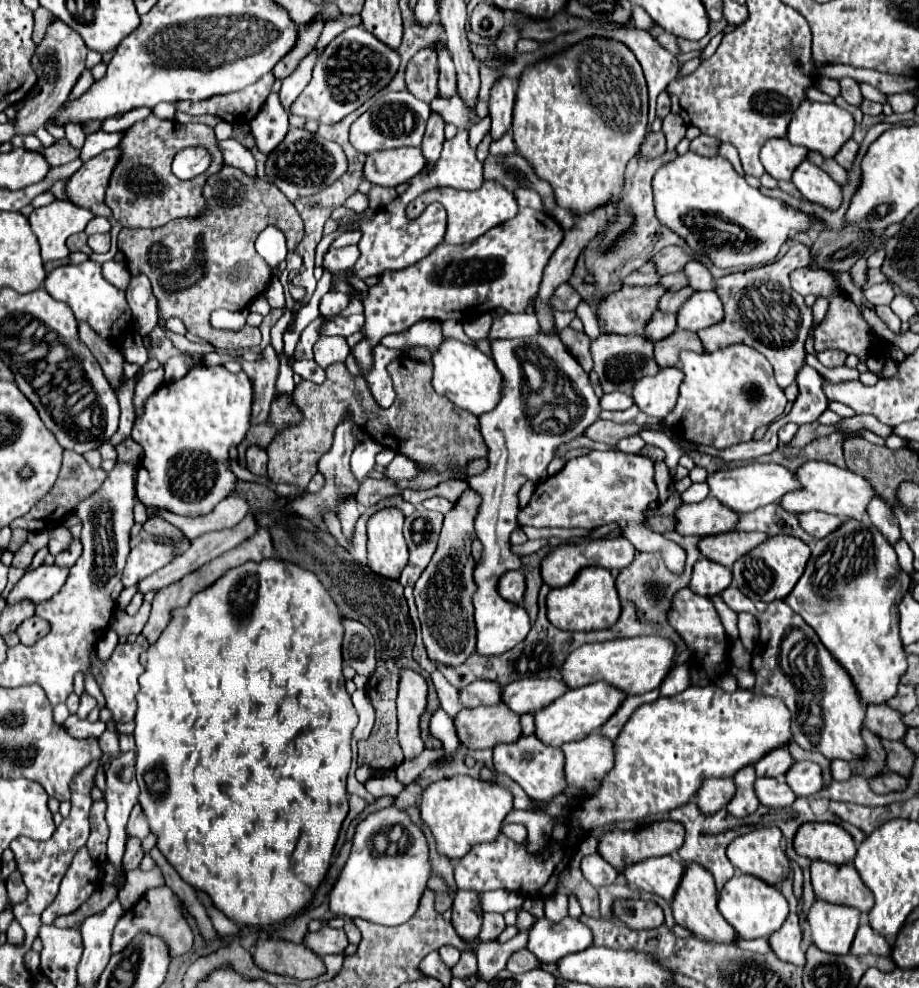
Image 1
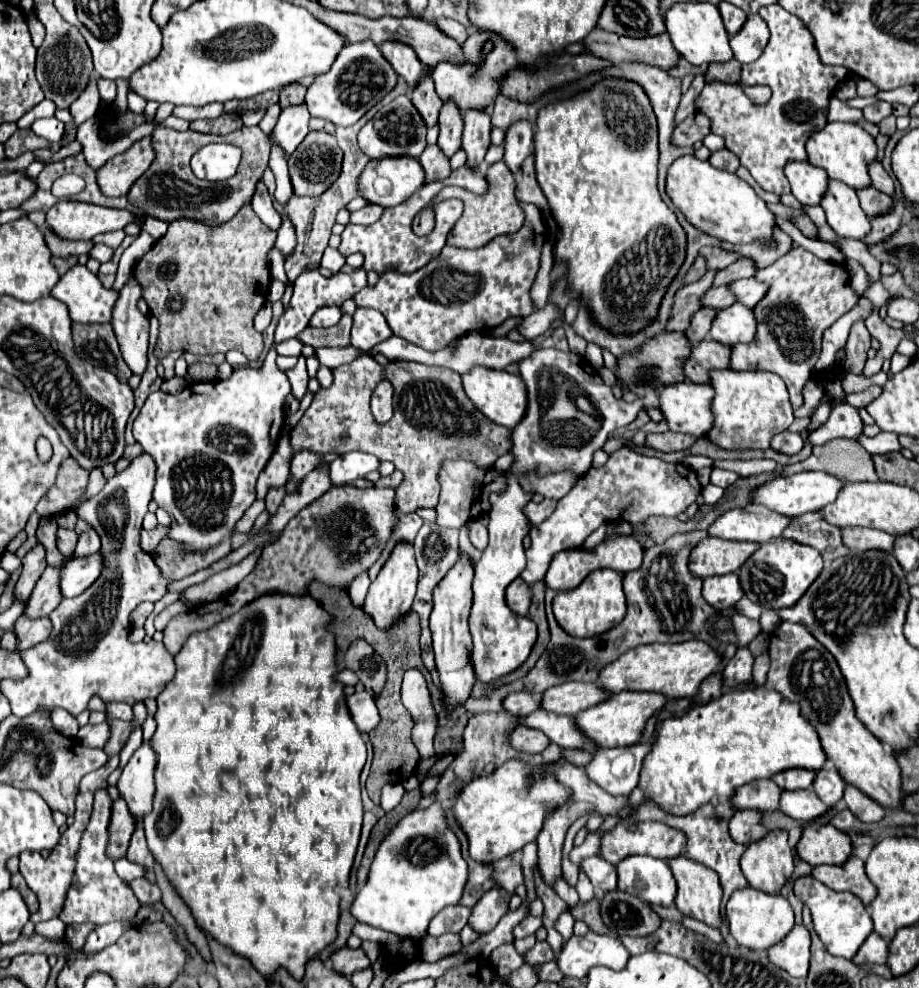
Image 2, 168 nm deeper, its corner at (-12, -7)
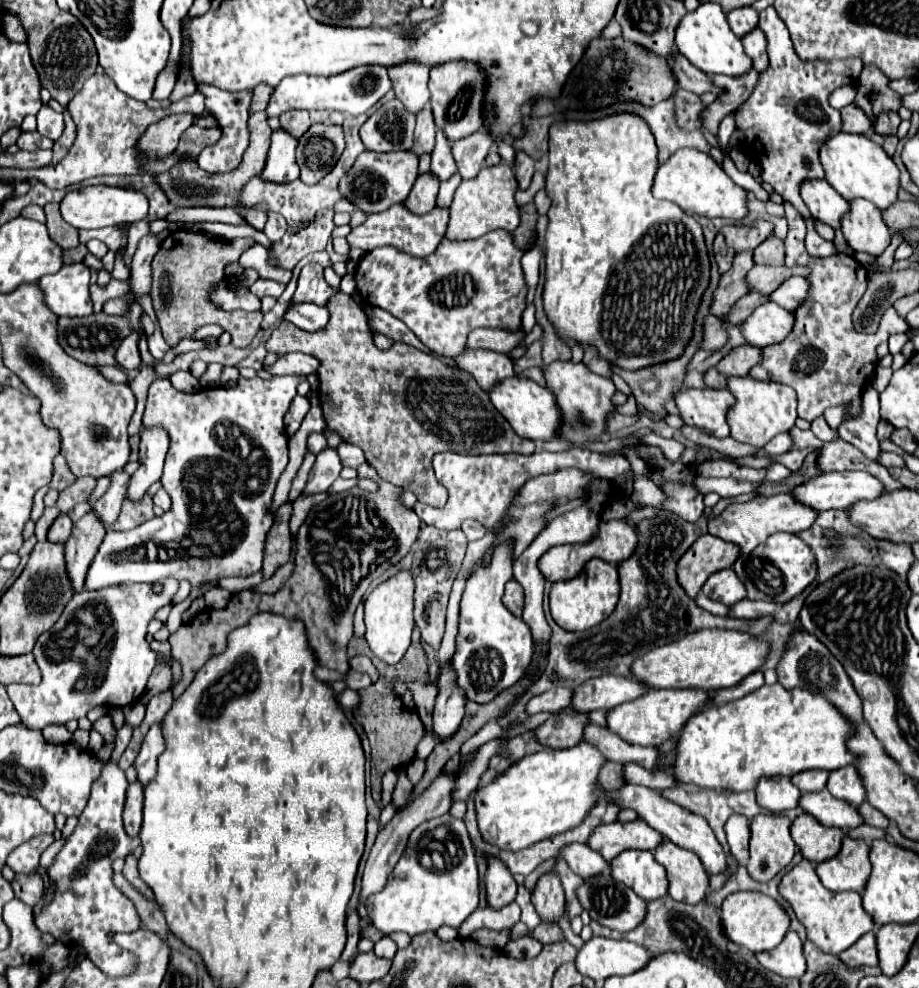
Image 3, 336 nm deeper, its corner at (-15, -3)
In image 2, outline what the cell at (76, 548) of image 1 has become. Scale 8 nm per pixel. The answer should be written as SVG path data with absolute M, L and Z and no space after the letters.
M93 528L85 530L83 534L79 534L79 542L77 542L77 548L75 548L75 556L81 558L81 556L91 556L95 554L97 550L101 548L101 538L97 536L97 532Z

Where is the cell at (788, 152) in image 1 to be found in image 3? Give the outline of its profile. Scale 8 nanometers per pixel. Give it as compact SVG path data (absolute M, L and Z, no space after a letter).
M824 178L804 180L800 194L812 218L818 218L832 228L840 228L840 216L848 212L848 202L842 200L842 196Z

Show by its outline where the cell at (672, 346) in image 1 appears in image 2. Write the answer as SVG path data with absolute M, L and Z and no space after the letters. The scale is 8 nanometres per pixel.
M703 340L693 348L691 358L685 362L685 374L697 384L709 384L709 372L729 368L729 346L715 340Z

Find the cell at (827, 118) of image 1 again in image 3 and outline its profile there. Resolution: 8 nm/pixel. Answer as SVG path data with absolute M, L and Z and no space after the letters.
M838 132L826 144L822 144L820 162L828 184L846 200L866 198L872 204L876 204L880 210L896 202L896 192L900 188L900 180L898 180L900 172L892 162L892 158L882 150L882 146L872 142L868 136Z

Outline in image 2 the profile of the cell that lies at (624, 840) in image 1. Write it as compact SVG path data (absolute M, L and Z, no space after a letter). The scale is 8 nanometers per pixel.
M623 820L615 828L607 830L601 836L599 856L603 856L611 864L617 864L619 860L623 860L627 856L633 856L633 854L649 854L653 858L669 860L673 856L681 856L685 842L687 842L685 840L685 834L681 834L681 830L669 828L667 824L661 824L661 822L629 822L629 820Z

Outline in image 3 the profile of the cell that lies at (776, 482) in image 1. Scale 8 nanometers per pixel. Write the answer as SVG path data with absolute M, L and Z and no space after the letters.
M822 472L792 490L796 502L822 512L832 508L846 510L854 500L872 500L884 492L880 480L868 472Z

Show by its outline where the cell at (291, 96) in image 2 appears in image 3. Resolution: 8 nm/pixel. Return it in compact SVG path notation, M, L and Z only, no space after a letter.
M288 110L280 116L282 128L292 132L294 136L302 136L310 128L310 114L306 110Z

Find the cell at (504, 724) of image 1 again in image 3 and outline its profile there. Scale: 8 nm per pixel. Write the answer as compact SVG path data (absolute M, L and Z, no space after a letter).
M554 714L534 730L536 742L548 748L572 748L582 742L582 728L588 722L584 714Z

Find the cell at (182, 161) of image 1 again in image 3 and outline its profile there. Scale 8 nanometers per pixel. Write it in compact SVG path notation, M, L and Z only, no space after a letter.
M200 88L200 92L204 92L206 96L206 110L212 112L212 116L218 120L222 128L222 138L200 152L198 166L206 172L230 172L240 164L242 154L248 146L246 120L248 120L248 106L252 92L224 92L220 88Z

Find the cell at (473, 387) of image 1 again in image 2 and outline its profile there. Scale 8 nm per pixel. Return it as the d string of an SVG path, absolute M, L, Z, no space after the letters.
M475 366L469 374L463 374L463 386L475 408L495 424L501 424L505 428L515 428L521 422L521 416L525 416L527 386L519 376L513 376L505 370L489 370Z

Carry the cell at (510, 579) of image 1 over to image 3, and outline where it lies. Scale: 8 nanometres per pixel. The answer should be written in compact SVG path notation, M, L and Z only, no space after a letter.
M510 580L506 584L506 592L504 592L504 606L514 614L514 616L522 616L522 610L524 610L524 588L516 582L516 580Z

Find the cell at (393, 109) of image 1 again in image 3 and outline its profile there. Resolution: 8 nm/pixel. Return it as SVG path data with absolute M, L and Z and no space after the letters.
M394 98L382 104L360 128L360 138L366 150L372 152L396 152L410 150L414 146L416 114Z

